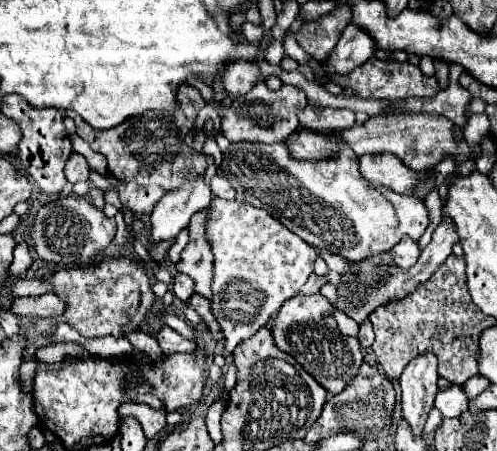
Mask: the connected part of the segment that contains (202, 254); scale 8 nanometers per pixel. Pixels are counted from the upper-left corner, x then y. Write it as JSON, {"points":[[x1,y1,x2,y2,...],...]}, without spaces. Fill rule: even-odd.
{"points":[[209,208,199,210,195,218,189,222,189,242,185,250,181,252,181,262,177,264,177,270,193,278,195,292,211,298,211,278,213,278,213,254,211,244,205,236,205,222,209,218]]}

